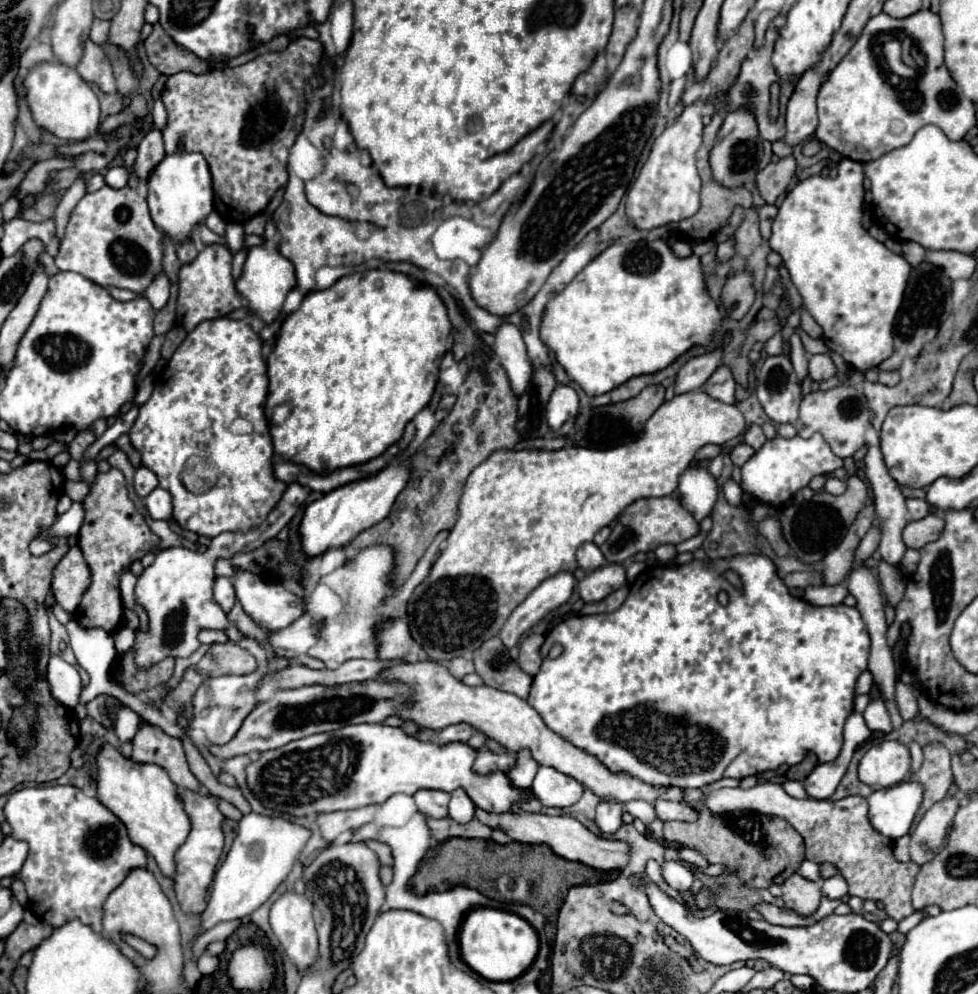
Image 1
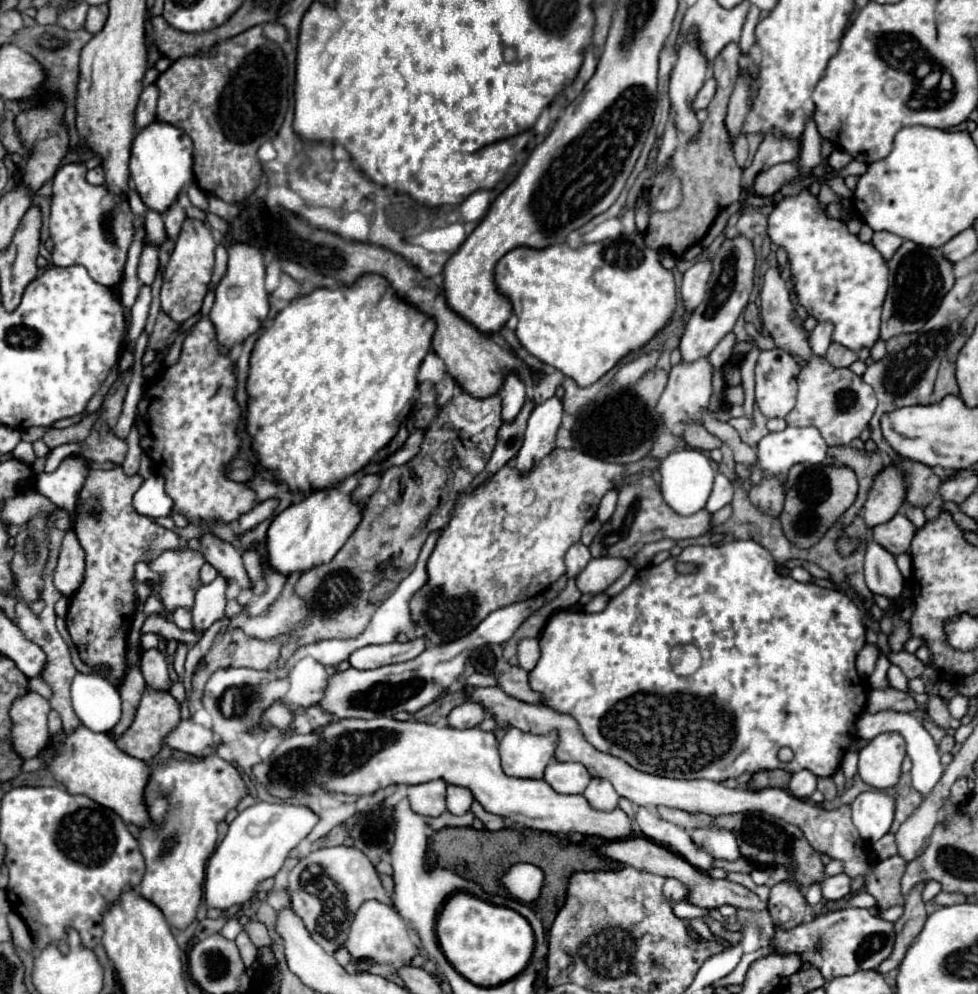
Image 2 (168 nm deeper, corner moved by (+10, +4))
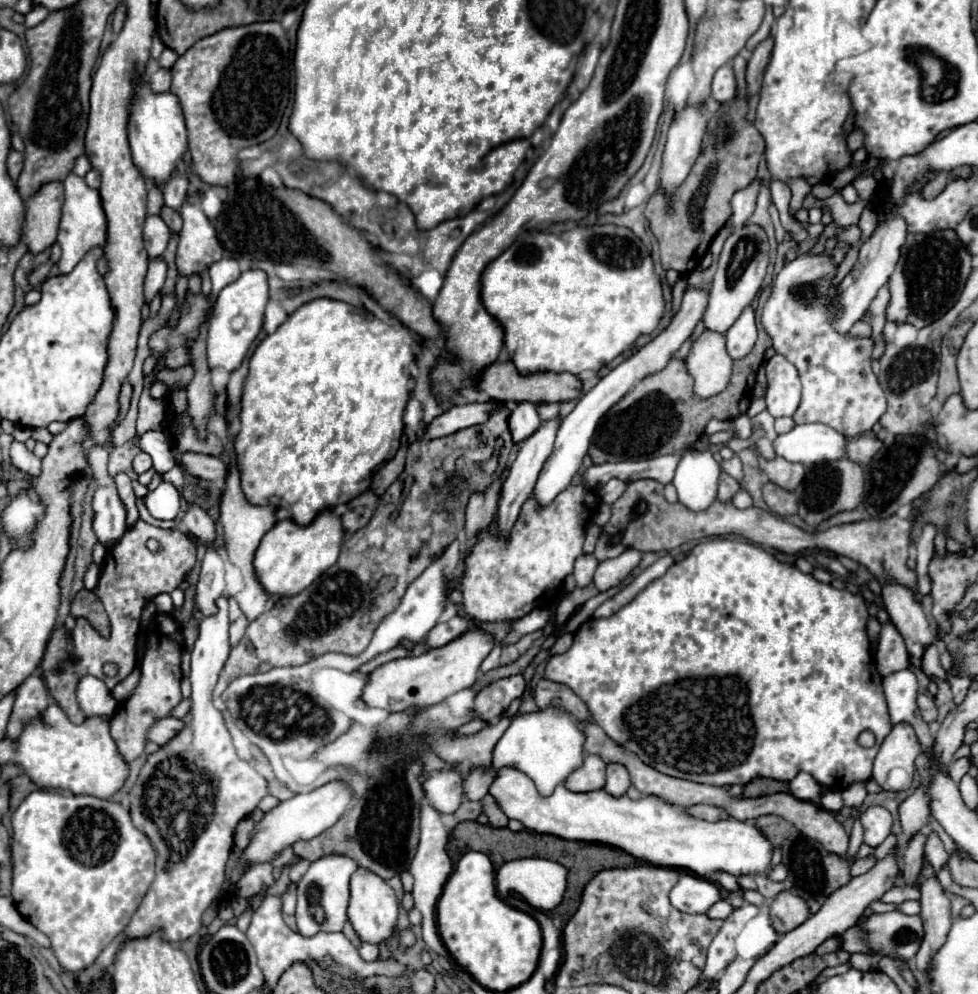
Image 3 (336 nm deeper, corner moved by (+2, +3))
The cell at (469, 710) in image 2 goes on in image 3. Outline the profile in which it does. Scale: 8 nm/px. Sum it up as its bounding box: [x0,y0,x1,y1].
[474,674,526,720]

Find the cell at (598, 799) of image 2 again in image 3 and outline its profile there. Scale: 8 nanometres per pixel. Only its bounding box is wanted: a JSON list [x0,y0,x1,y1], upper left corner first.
[604,762,630,796]

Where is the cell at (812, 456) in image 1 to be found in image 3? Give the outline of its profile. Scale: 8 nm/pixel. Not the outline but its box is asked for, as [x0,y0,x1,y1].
[774,422,846,464]

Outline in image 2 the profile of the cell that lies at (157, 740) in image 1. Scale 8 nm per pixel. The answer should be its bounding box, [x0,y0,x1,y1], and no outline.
[116,689,180,761]

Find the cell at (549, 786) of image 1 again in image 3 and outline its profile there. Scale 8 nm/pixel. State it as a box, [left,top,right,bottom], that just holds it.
[566,754,606,792]

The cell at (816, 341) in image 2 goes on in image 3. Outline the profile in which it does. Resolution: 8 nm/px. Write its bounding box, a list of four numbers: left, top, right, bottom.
[834,216,908,334]

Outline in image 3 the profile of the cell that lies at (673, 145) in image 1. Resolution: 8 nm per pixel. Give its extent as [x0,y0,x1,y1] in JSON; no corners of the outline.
[712,64,736,102]

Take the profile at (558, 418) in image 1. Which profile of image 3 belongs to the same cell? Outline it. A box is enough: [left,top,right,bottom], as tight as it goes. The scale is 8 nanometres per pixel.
[496,418,560,538]

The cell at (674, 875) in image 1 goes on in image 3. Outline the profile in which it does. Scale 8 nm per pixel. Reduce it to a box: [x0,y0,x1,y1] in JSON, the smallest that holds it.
[670,874,722,914]

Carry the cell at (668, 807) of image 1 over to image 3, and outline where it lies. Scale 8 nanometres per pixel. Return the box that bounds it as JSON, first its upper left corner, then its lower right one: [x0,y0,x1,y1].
[686,804,730,822]

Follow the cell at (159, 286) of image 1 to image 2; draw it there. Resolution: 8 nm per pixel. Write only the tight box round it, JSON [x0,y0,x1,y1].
[138,245,158,285]

